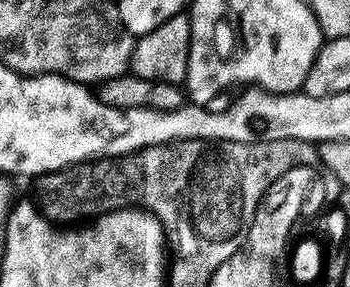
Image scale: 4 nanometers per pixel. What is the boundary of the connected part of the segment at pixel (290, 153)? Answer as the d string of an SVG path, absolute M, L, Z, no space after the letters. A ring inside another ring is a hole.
M260 136L256 142L210 142L199 138L199 146L195 146L195 138L190 138L147 146L144 150L134 150L131 154L81 162L78 166L67 166L63 170L38 175L34 179L33 201L39 207L40 214L52 224L75 224L80 220L94 220L101 214L112 214L114 210L125 210L134 204L138 209L152 214L162 224L171 253L169 264L177 264L176 252L181 248L181 230L187 230L191 238L201 242L203 246L241 248L241 244L245 244L245 236L259 207L259 201L275 183L277 176L285 176L285 172L289 172L289 168L294 166L319 165L316 143L305 140L265 139Z

